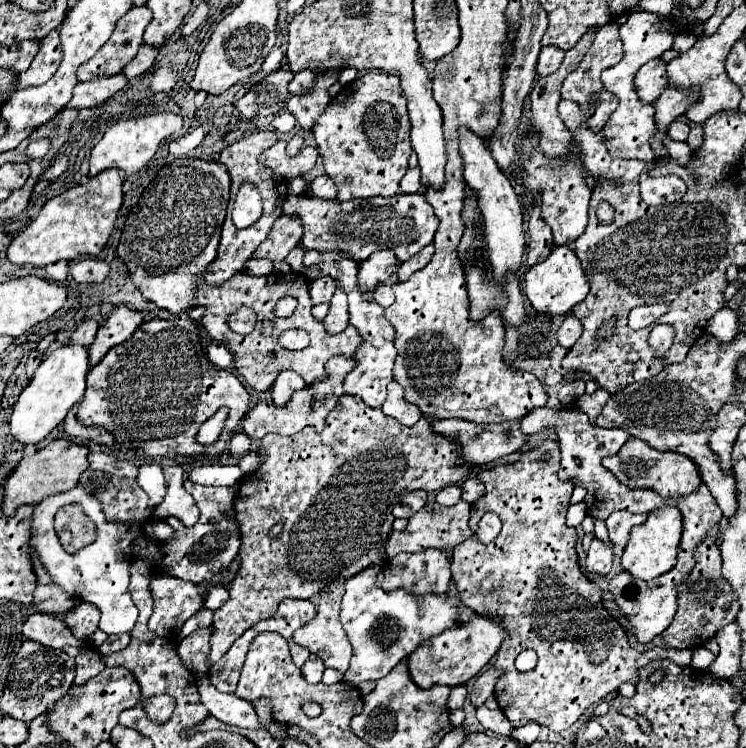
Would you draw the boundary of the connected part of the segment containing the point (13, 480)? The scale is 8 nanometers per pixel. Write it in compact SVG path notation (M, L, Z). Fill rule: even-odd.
M54 440L46 448L36 450L32 456L24 456L20 466L8 478L4 502L2 502L2 512L6 516L12 516L16 512L16 508L22 504L34 506L50 494L72 490L78 484L82 472L88 468L88 454L90 454L90 448L86 444L74 444L68 440Z

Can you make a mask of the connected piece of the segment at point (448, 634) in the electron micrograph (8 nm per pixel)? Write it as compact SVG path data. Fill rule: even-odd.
M474 616L470 622L460 624L458 628L446 630L440 636L424 642L408 658L410 678L414 680L414 684L418 684L418 688L424 688L424 690L428 690L436 684L444 684L444 686L450 686L450 688L466 684L470 678L480 674L480 670L498 652L502 638L506 638L506 632L498 622L494 622L490 618Z

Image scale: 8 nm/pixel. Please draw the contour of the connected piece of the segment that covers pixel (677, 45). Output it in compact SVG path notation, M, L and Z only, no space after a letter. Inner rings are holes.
M678 34L674 40L674 50L678 52L686 52L688 48L692 48L696 44L696 36L694 34Z

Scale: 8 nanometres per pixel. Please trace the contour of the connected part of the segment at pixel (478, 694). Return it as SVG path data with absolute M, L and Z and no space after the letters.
M488 668L488 670L484 670L484 672L476 678L474 688L472 688L472 692L470 692L470 702L472 702L474 708L482 706L482 704L486 702L486 698L494 694L494 686L496 686L496 682L498 682L500 676L502 676L502 672L500 672L498 668Z

